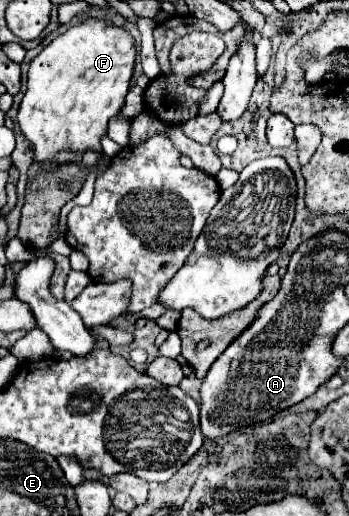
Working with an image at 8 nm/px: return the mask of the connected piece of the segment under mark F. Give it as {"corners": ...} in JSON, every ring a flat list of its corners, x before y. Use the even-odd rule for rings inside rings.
{"corners":[[84,20,72,26,68,32,56,36,32,62,28,70,28,88,18,106,16,122,22,136,30,142,34,162,54,160,58,152,98,152,102,154,100,140,108,132,108,122,122,112,130,78,136,62,136,42,124,30,102,20]]}

